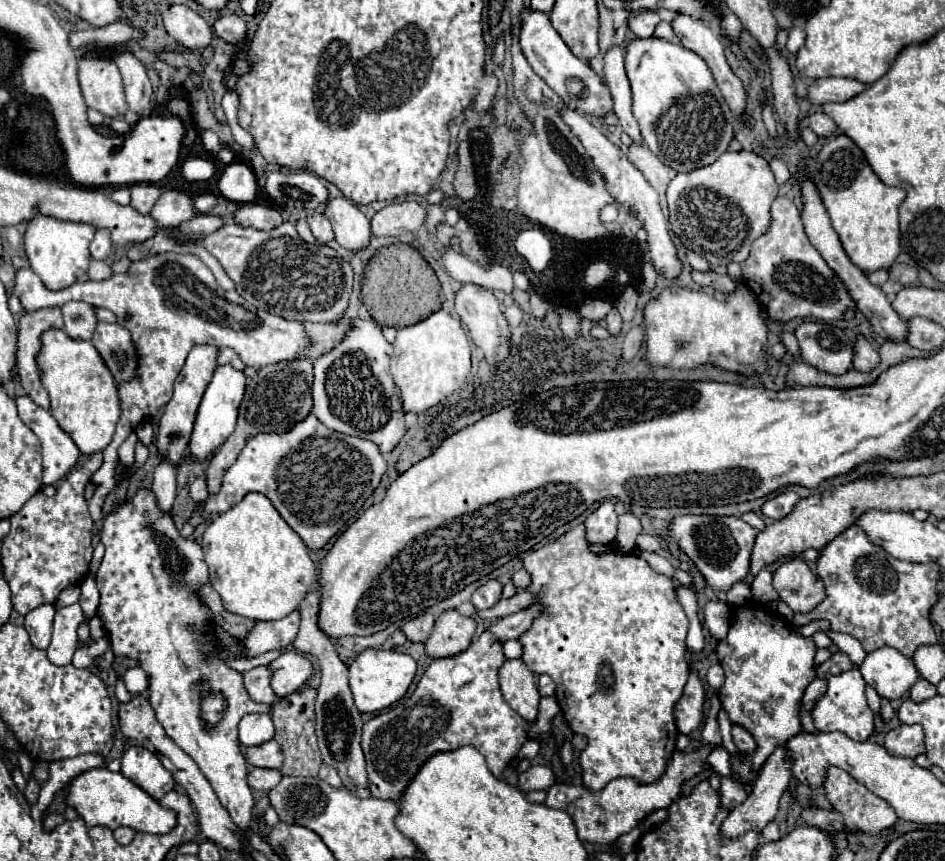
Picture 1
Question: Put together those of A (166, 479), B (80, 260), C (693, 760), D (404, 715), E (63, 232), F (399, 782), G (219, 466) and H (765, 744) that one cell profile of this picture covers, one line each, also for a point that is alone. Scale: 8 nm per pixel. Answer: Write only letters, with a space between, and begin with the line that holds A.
A
B E
C
D F
G
H

